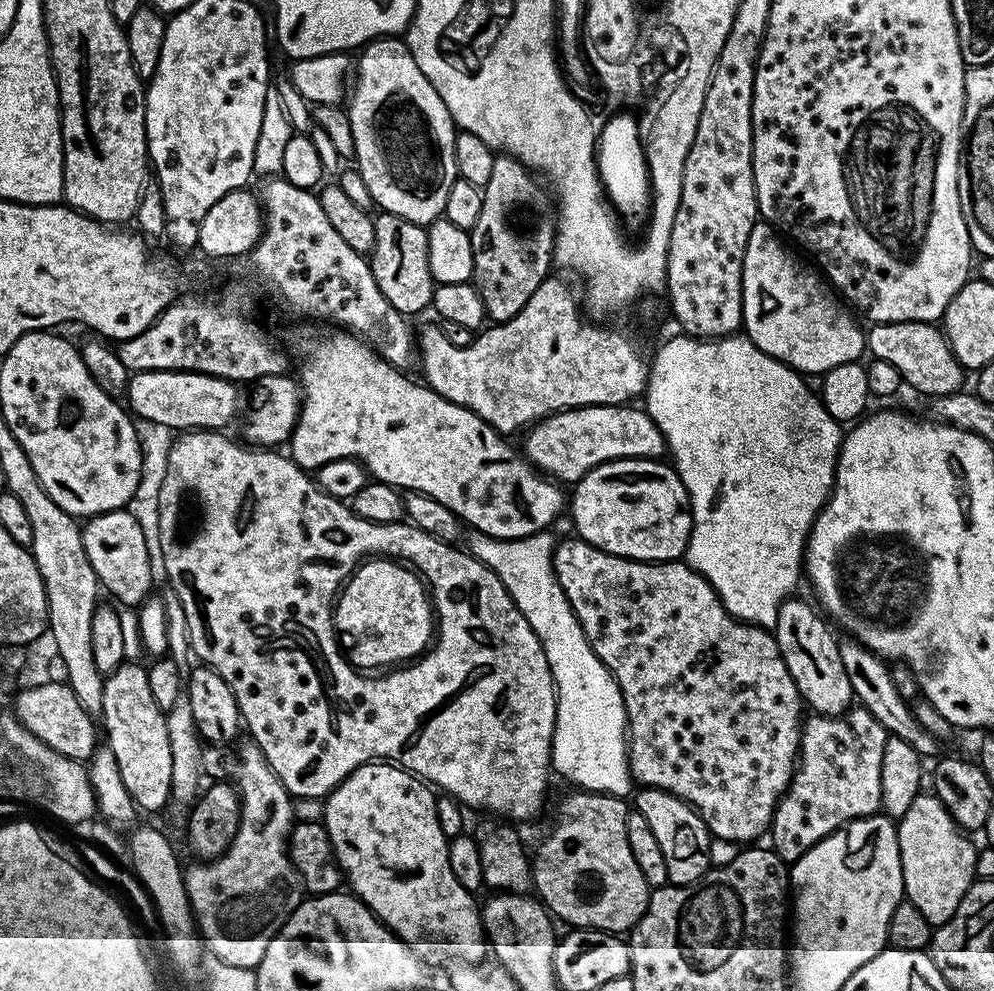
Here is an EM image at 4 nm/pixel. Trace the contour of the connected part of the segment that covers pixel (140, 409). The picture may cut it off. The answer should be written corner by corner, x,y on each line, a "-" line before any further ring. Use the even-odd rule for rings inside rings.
134,372
126,401
133,417
162,423
173,430
228,430
242,412
242,392
240,396
236,388
239,387
231,380
201,372

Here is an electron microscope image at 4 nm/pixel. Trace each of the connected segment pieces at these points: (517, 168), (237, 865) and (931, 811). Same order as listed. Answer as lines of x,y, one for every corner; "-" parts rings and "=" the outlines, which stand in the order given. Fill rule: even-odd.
497,155
494,171
490,174
490,182
486,182
482,190
484,194
482,214
478,214
478,222
470,230
474,250
471,283
475,284
476,292
480,295
485,317
492,322
514,318
514,314
518,314
522,306
530,302
530,294
538,290
543,280
549,279
548,267
551,269
554,264
552,258
552,247
556,241
554,204
545,185
543,183
540,185
531,175
535,176
515,156
=
266,761
256,764
252,780
239,777
238,791
242,797
240,829
234,842
215,860
187,865
184,885
207,951
230,966
254,970
262,962
266,946
299,906
302,885
288,857
288,834
294,823
293,797
=
922,794
914,798
910,810
906,810
906,814
898,821
896,837
900,847
906,899
914,906
918,906
918,910
926,914
926,918
933,926
946,923
954,914
954,910
958,910
958,902
962,902
969,886
974,882
977,845
974,846
968,841
971,839
957,826
954,818
950,818
946,806
942,806
942,802
935,794

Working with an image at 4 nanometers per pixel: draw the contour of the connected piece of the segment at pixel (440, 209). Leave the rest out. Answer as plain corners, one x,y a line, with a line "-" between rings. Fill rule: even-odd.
382,36
359,49
358,56
360,61
354,64
356,89
351,89
346,100
350,130
354,130
354,168
360,172
377,209
427,226
443,217
446,194
450,194
450,186
458,179
454,162
456,122
430,78
418,70
418,62
414,62
403,39

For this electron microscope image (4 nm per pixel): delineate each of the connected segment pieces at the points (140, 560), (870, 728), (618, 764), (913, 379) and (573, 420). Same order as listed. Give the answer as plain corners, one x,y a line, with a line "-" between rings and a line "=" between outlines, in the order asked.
131,510
101,512
83,525
82,542
90,566
94,566
99,587
113,596
111,599
120,606
139,606
150,596
154,565
147,553
146,538
142,526
135,520
=
853,706
840,716
812,714
803,721
800,733
800,754
796,772
772,815
770,847
785,862
794,862
806,854
822,838
843,828
859,816
875,816
881,811
882,750
886,750
888,731
865,708
=
545,530
517,540
496,540
492,536
473,535
471,555
480,560
506,586
510,598
522,610
526,622
538,634
542,650
546,650
546,662
556,683
556,721
552,735
552,768
560,776
565,776
577,789
586,792
601,792
607,796
628,798
633,795
634,781
628,768
628,715
624,709
624,699
618,682
608,673
598,654
590,646
582,626
556,580
552,554
554,551
553,533
=
899,320
897,324
873,323
866,332
866,348
875,359
895,366
901,381
927,398
949,396
965,387
966,370
952,353
943,331
935,323
922,320
=
595,404
585,408
567,408
564,412
556,412
537,420
523,433
524,448
522,455
533,468
539,470
545,477
565,485
575,485
591,468
605,464
611,460
650,460
665,455
666,445
664,435
654,426
650,414
643,407
628,404

